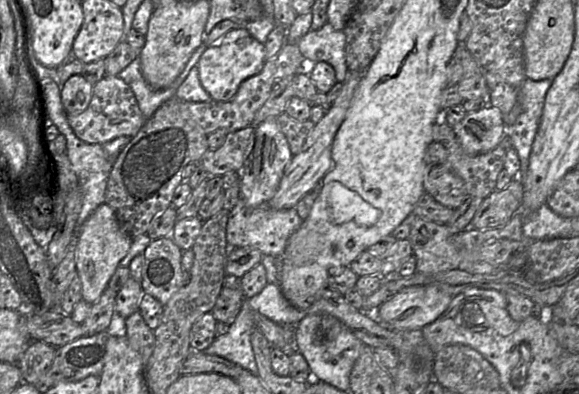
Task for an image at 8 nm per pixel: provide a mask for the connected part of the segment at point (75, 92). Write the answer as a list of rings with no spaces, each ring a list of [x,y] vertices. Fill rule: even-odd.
[[[81,74],[72,75],[64,83],[60,95],[67,115],[77,115],[87,109],[92,98],[93,86]]]

